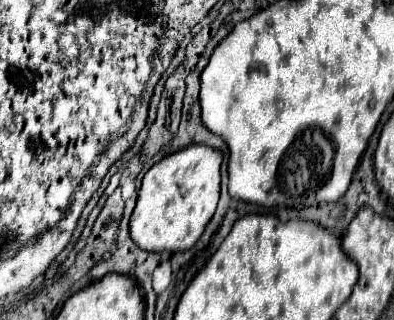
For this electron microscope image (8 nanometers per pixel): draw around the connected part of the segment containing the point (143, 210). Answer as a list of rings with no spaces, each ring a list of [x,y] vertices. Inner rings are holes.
[[[193,143],[155,163],[141,181],[135,211],[131,215],[131,239],[143,251],[185,251],[201,237],[219,201],[221,153],[213,147]]]

